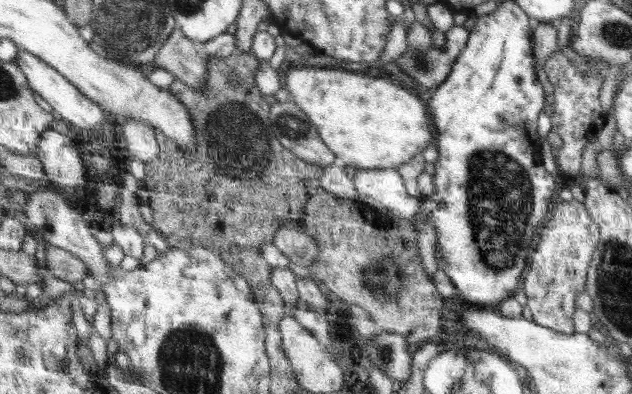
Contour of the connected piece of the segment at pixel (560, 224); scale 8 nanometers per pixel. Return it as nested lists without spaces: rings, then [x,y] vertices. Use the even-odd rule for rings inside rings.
[[[577,199],[560,200],[551,210],[548,221],[540,227],[539,244],[531,255],[531,265],[523,277],[523,292],[527,296],[527,308],[531,310],[533,321],[540,326],[574,334],[574,313],[578,307],[578,297],[588,285],[591,262],[595,249],[601,244],[601,228],[591,218],[590,211]]]

